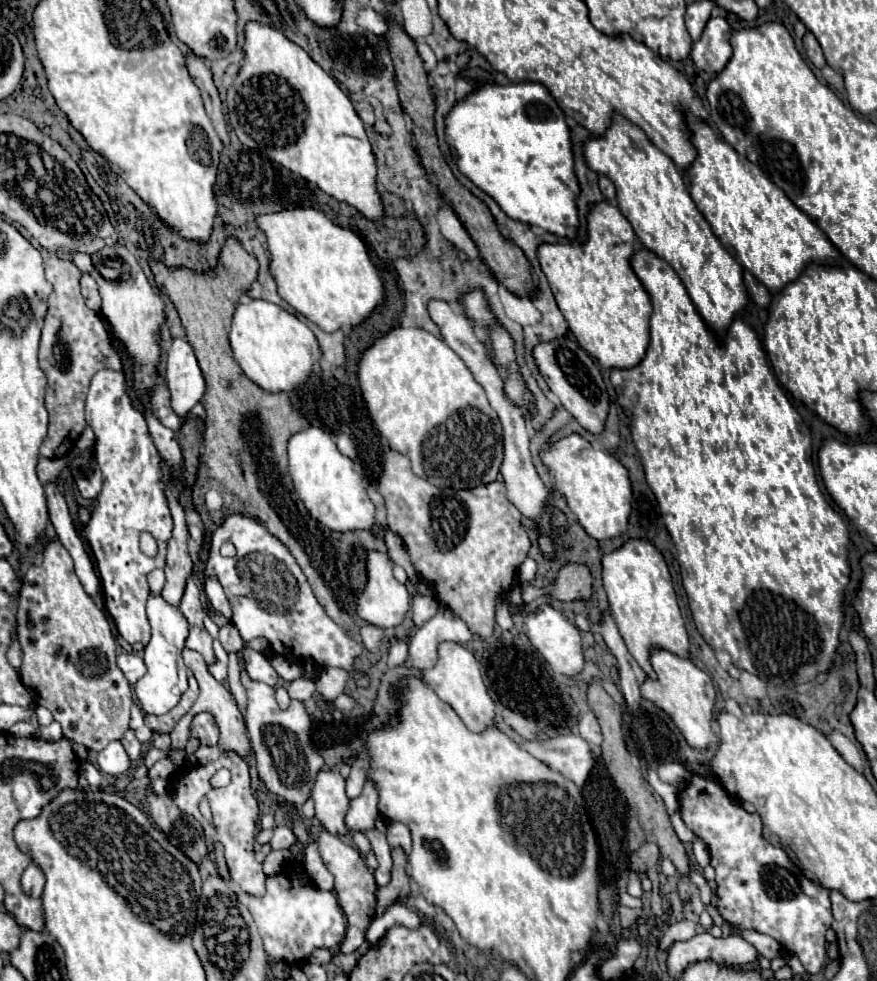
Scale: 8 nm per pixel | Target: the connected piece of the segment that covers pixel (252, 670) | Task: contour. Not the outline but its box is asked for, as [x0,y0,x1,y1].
[242,647,278,685]

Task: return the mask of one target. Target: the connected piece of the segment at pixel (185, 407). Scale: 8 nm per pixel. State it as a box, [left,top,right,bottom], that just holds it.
[166,339,204,417]

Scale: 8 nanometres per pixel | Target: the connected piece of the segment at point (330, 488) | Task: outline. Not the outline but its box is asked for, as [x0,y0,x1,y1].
[288,427,374,531]

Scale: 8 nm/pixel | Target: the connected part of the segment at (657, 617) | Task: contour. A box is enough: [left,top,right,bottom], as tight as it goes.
[602,539,688,677]

